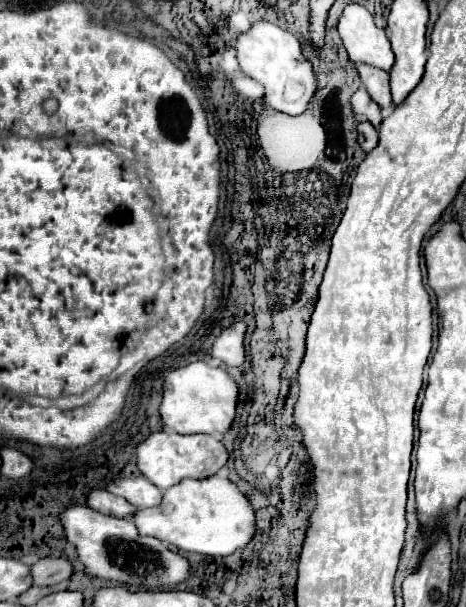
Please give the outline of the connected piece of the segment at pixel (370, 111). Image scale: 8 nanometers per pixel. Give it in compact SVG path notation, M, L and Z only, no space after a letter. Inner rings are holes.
M363 86L351 96L351 106L353 106L355 116L365 118L375 128L379 128L379 124L381 124L381 108L377 108L377 104L369 98L369 94L365 92Z

